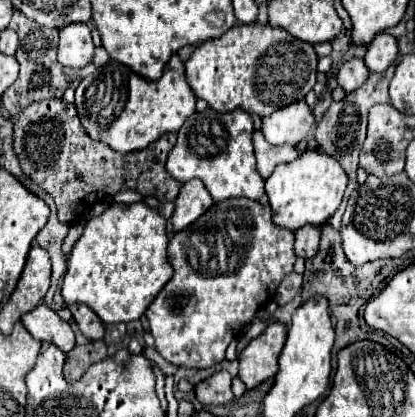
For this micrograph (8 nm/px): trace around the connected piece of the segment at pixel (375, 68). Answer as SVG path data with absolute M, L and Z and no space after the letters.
M378 34L368 44L364 62L372 72L384 72L398 58L398 42L390 34Z

